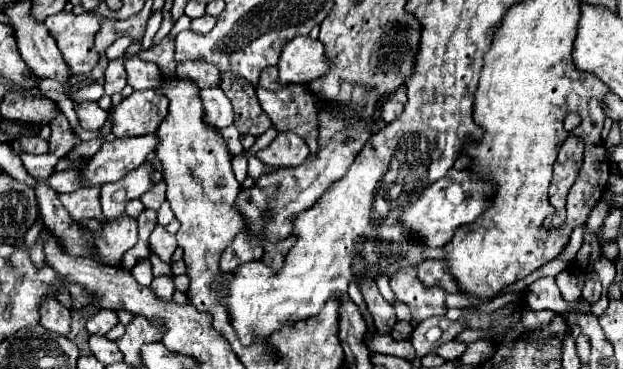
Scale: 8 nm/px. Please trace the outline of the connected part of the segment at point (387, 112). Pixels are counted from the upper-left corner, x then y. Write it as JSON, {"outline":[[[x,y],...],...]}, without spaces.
{"outline":[[[406,88],[396,90],[396,92],[390,96],[390,100],[386,98],[386,100],[382,102],[382,106],[380,106],[380,108],[382,108],[382,118],[384,118],[384,122],[396,120],[396,118],[402,114],[404,104],[406,104]]]}

